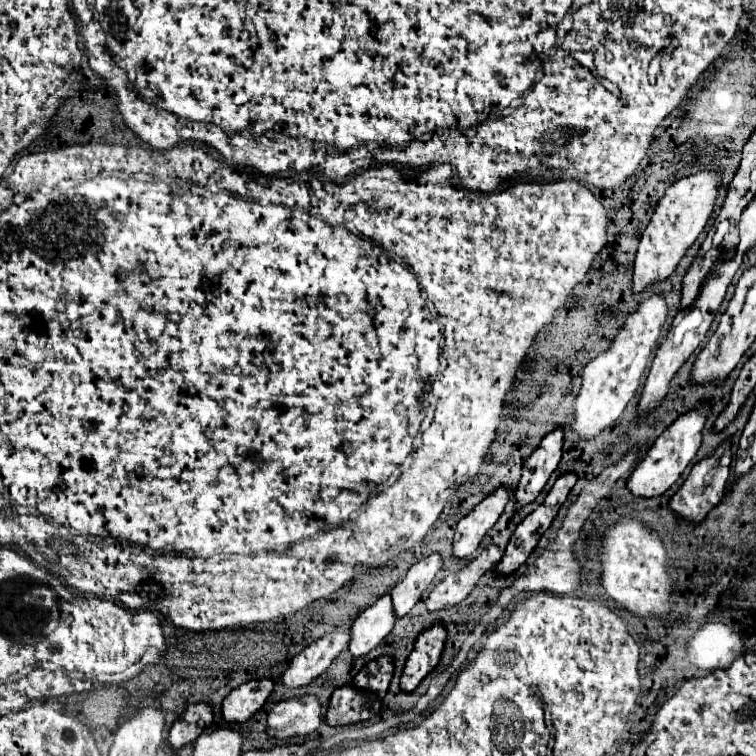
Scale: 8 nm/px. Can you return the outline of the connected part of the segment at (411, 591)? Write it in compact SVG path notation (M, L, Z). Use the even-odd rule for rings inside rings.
M437 552L427 558L421 558L417 564L409 568L407 576L391 590L397 618L405 616L415 606L415 602L421 598L421 594L441 568L443 568L443 558Z

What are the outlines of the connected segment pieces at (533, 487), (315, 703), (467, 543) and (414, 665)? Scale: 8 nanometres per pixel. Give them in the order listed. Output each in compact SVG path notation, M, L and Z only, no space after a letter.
M555 428L541 440L539 448L525 460L521 482L515 490L519 506L529 504L537 498L541 488L547 484L551 472L557 468L561 454L563 454L563 428Z
M303 694L281 700L267 718L267 734L287 740L291 736L307 736L319 728L321 704L315 694Z
M499 486L497 490L487 494L465 518L459 520L453 540L455 556L463 558L477 550L485 532L499 520L505 504L509 502L511 492L513 490L509 486Z
M435 622L433 626L425 628L417 636L413 652L405 662L405 670L401 676L401 690L405 692L415 690L419 682L439 664L445 638L447 638L447 630L443 622Z

